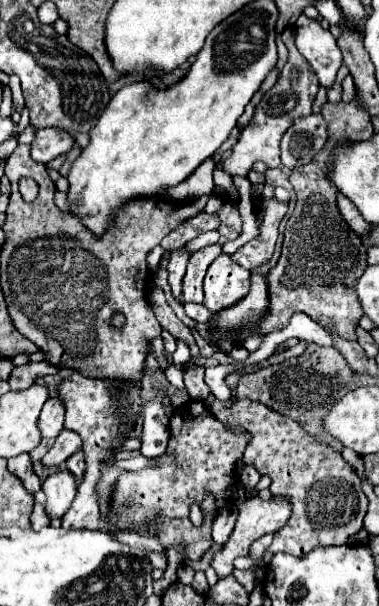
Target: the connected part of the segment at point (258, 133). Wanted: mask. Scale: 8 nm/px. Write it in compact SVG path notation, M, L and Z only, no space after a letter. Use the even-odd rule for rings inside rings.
M288 26L283 30L282 40L289 48L289 62L285 64L279 80L275 82L275 86L265 94L265 98L261 100L261 104L255 110L253 120L241 130L241 138L239 142L233 146L231 156L219 164L227 174L231 176L243 176L247 178L251 166L261 160L267 164L267 168L277 168L279 166L279 142L283 138L283 134L287 132L287 128L297 120L297 118L305 118L311 114L311 106L315 100L315 94L319 90L319 82L317 82L317 74L313 72L313 68L309 68L307 60L299 54L299 50L295 48L295 28ZM297 68L299 70L299 80L291 82L289 80L289 72Z

